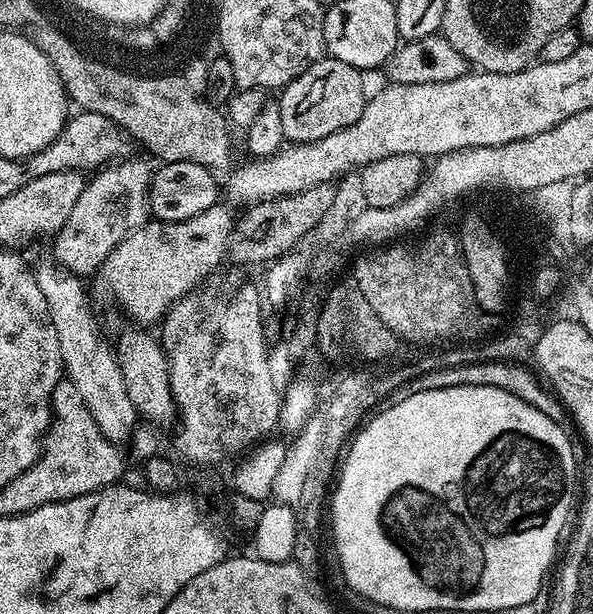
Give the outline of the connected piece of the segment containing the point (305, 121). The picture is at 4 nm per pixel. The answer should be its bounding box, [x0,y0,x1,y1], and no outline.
[278,56,369,143]

